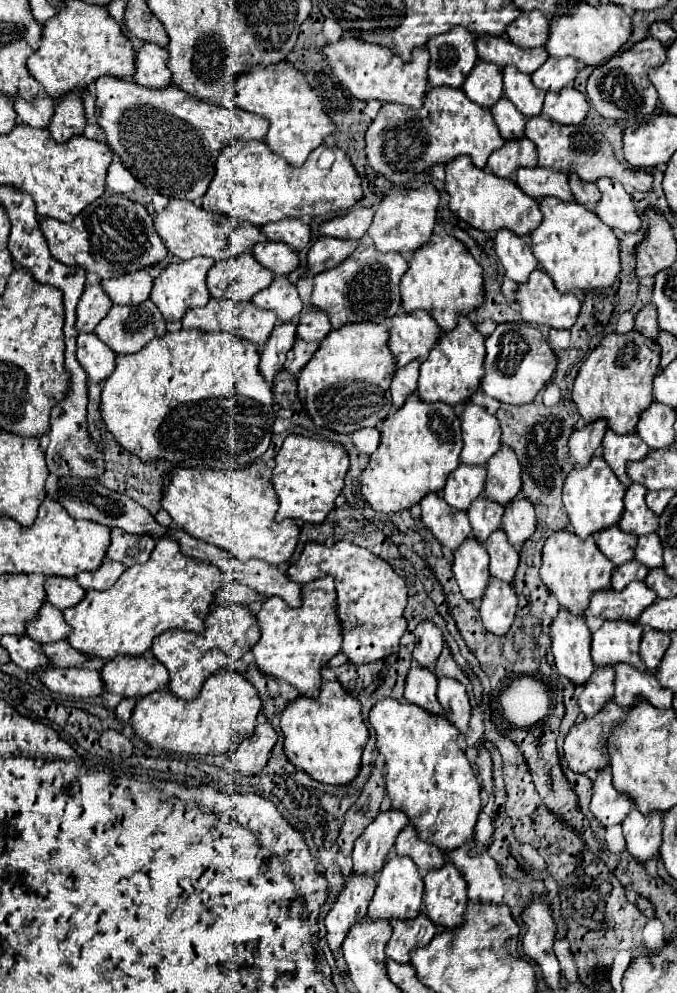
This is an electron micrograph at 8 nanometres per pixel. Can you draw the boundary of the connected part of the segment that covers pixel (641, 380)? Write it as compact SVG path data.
M636 330L626 334L612 332L604 336L604 340L592 350L588 360L582 364L572 400L578 406L578 412L586 422L606 418L608 426L618 432L634 432L638 416L646 406L652 404L652 378L660 370L660 350L658 344L650 338L644 338Z

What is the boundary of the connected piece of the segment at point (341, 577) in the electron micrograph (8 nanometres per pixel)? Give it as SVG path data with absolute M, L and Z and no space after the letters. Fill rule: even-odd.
M306 542L298 562L294 562L286 574L294 582L312 582L334 574L338 594L336 614L344 628L342 652L352 664L374 662L398 650L398 642L406 632L406 620L402 616L406 608L406 584L386 560L352 542L336 542L332 546Z

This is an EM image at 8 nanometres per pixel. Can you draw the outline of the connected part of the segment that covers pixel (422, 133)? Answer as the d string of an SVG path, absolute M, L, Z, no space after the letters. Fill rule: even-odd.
M436 86L424 96L420 110L402 104L384 104L378 116L366 130L366 156L370 166L384 174L392 184L408 182L416 172L432 164L446 164L448 160L468 154L474 166L484 168L488 156L504 144L490 110L474 104L462 90L450 86Z

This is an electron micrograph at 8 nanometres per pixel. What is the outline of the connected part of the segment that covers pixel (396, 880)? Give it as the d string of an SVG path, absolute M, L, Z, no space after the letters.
M390 852L390 858L386 858L386 866L382 866L382 870L378 872L378 886L370 900L368 916L372 920L376 918L384 918L384 920L414 918L420 910L422 898L424 898L422 876L418 874L418 868L414 866L414 862L410 862L410 858L400 858L398 854Z

